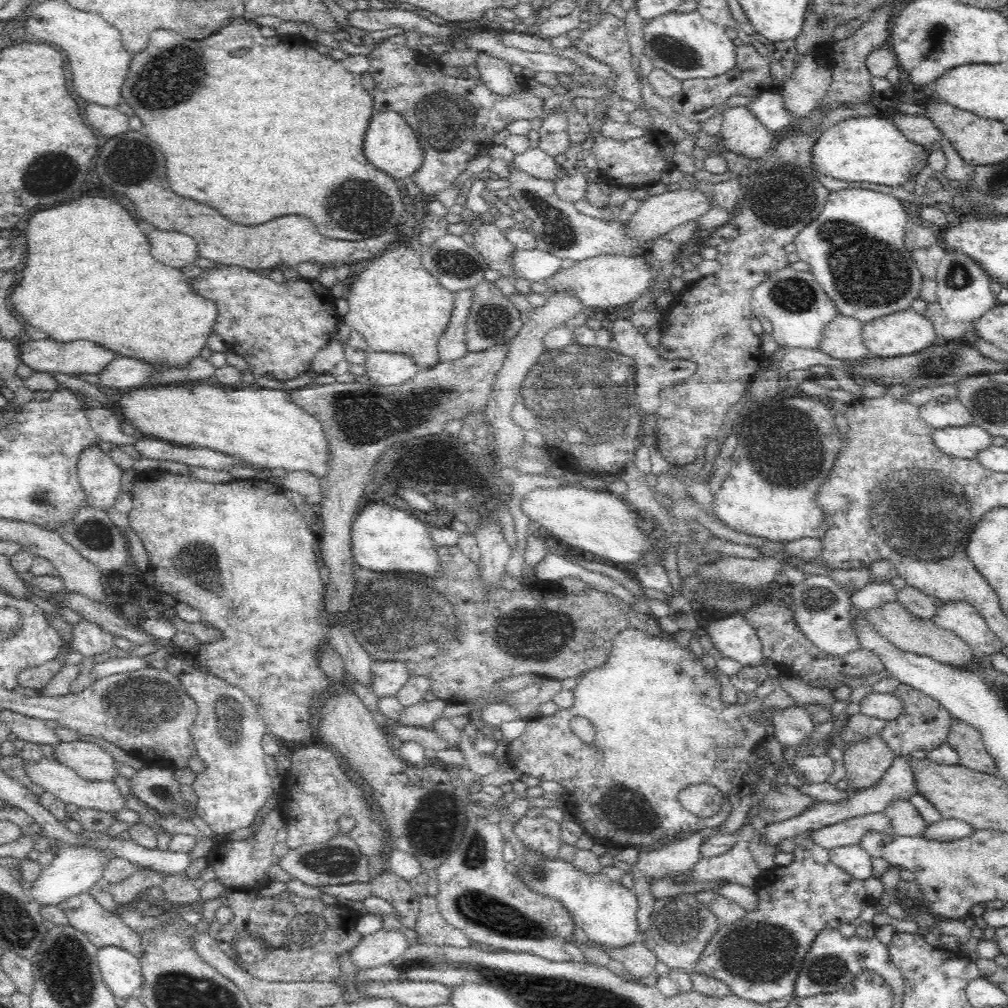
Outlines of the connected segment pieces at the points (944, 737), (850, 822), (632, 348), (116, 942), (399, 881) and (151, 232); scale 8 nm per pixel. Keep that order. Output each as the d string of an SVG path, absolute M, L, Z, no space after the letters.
M903 683L890 694L898 698L899 702L902 702L903 713L895 720L888 721L886 727L879 734L896 757L906 757L919 747L928 752L948 742L948 734L950 734L950 728L952 728L955 720L950 712L934 698Z
M878 813L856 816L843 822L821 827L811 832L810 841L829 851L838 846L857 845L858 840L869 831L894 834L889 819L883 813Z
M618 318L612 324L612 347L620 356L628 356L634 361L634 380L636 381L636 396L639 410L643 414L655 414L660 406L660 390L665 390L672 384L678 384L684 378L696 372L696 363L688 359L662 360L657 350L650 348L645 336L639 334L636 327L628 319Z
M88 891L56 906L66 915L69 925L84 932L94 946L119 946L134 956L142 954L138 933L130 930L116 912L101 907Z
M385 867L369 883L371 894L392 904L403 926L414 929L421 909L421 896L412 890L409 881Z
M144 225L144 228L148 228L145 234L150 238L152 256L156 260L181 271L185 267L196 265L200 253L196 241L190 236L179 232L164 232L149 225Z

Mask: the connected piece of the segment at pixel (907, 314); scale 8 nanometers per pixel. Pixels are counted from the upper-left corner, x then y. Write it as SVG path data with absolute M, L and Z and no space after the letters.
M914 309L901 310L874 320L863 323L862 341L870 355L892 358L915 354L933 346L936 342L936 330L934 325Z

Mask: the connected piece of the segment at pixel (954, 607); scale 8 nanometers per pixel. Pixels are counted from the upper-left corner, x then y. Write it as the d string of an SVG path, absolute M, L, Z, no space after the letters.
M948 600L936 606L936 614L932 616L938 626L957 634L974 654L994 654L1000 652L1005 645L990 630L987 620L965 600Z

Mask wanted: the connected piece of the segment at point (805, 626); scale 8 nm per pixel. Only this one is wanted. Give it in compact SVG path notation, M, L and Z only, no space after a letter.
M810 573L810 576L802 584L791 588L791 595L793 596L793 615L798 628L805 632L807 638L819 646L821 650L825 650L827 654L840 656L840 654L861 648L851 623L851 599L841 589L837 581L832 580L826 574L814 575Z

